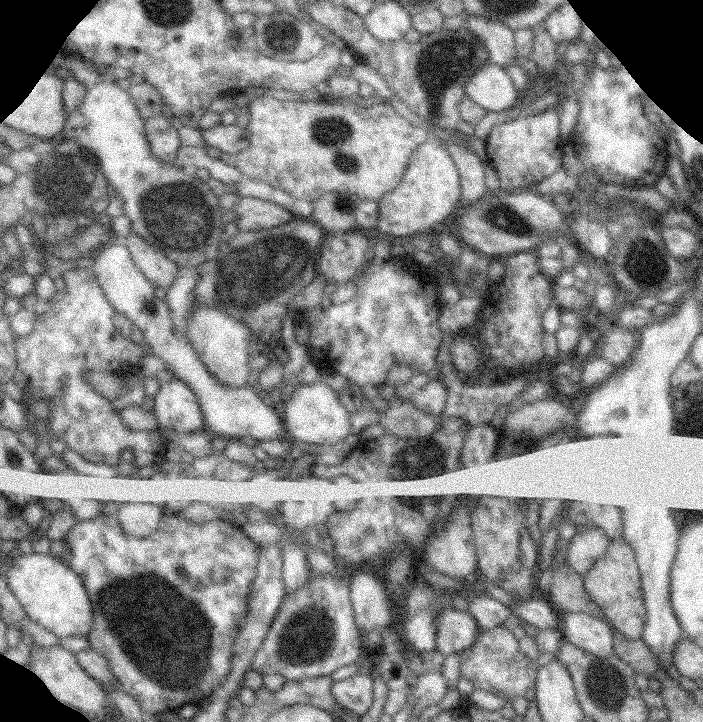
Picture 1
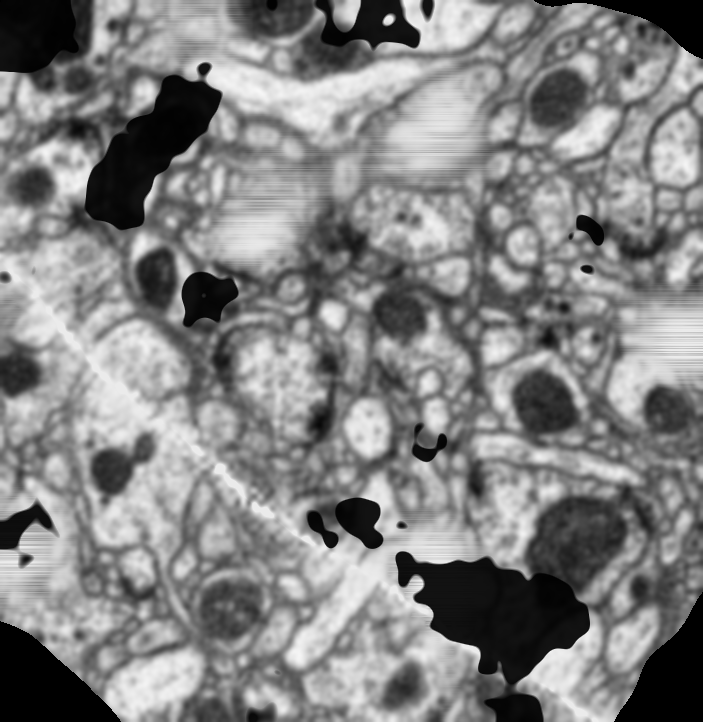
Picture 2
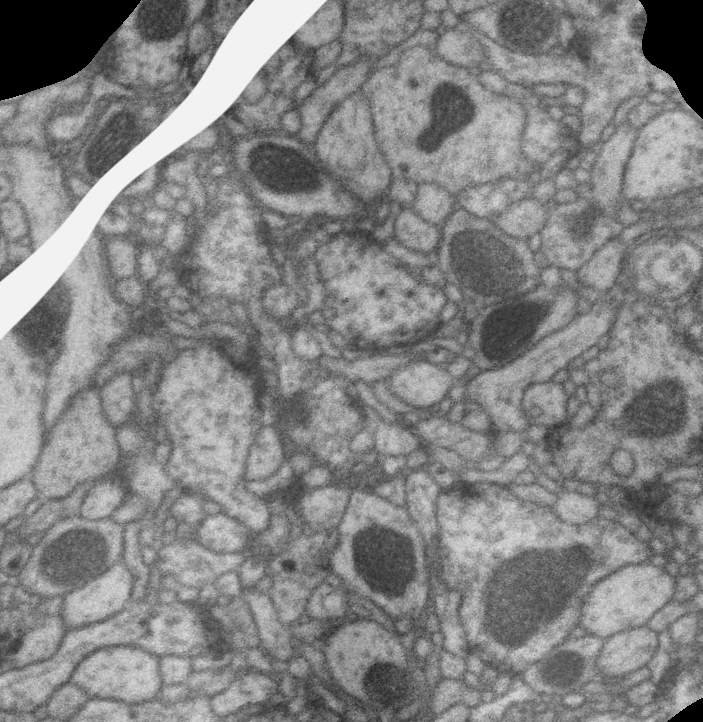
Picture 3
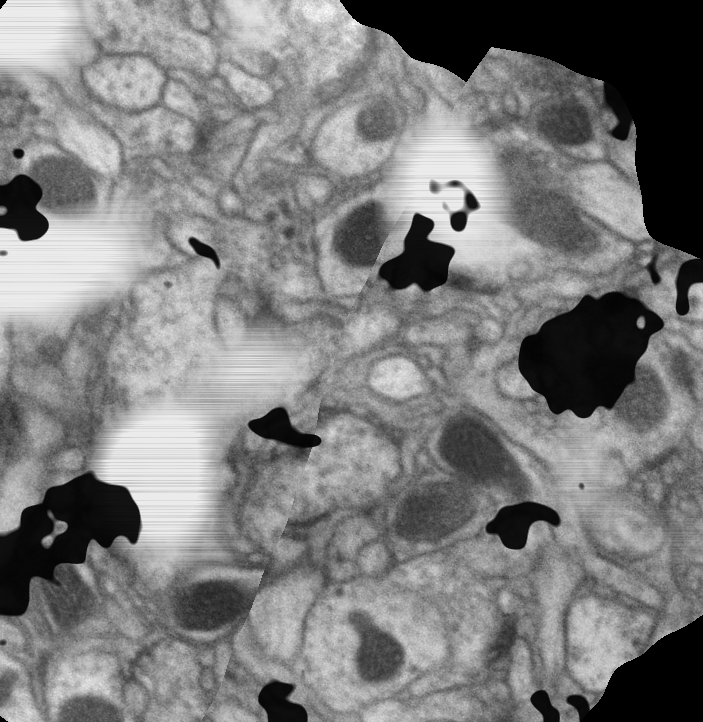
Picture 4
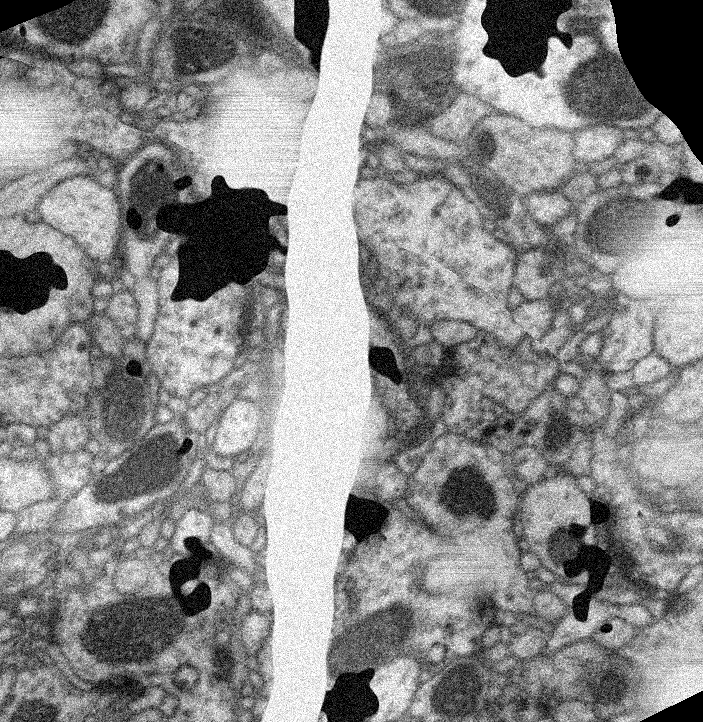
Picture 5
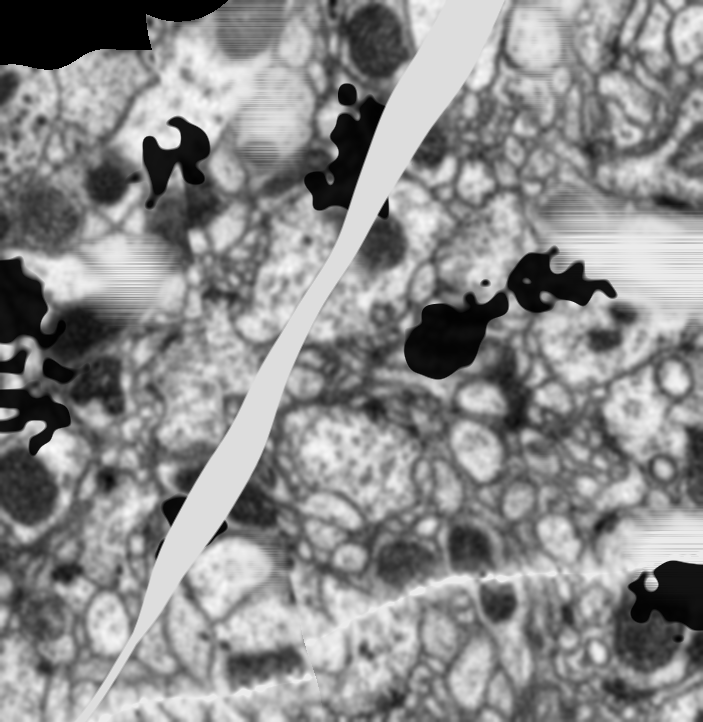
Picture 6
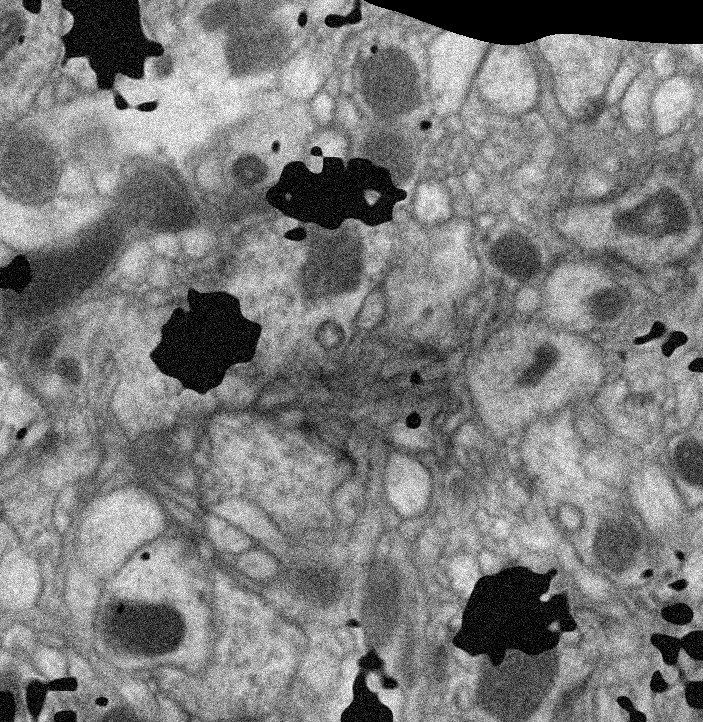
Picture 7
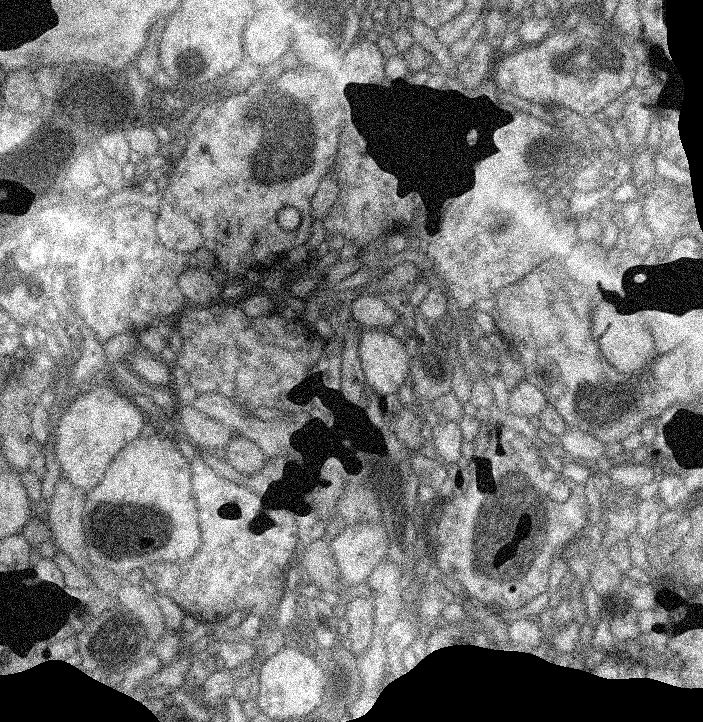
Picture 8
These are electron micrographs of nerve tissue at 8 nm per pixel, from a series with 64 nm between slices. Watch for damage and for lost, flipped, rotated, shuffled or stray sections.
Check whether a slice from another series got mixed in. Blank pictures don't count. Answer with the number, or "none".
none

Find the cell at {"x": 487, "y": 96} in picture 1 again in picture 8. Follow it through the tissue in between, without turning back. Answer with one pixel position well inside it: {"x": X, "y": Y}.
{"x": 6, "y": 508}

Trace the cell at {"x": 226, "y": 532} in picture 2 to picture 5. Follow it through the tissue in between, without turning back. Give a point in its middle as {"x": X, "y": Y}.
{"x": 70, "y": 437}

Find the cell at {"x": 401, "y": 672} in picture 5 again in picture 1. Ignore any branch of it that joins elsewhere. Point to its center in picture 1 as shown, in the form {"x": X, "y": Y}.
{"x": 56, "y": 598}

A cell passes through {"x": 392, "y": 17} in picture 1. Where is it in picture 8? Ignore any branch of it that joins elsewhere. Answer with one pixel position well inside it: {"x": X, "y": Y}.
{"x": 46, "y": 573}

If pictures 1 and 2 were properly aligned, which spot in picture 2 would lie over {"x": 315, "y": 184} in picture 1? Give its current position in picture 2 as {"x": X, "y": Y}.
{"x": 174, "y": 475}

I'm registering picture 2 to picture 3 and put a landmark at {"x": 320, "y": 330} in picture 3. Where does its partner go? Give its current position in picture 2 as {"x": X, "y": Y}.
{"x": 316, "y": 329}

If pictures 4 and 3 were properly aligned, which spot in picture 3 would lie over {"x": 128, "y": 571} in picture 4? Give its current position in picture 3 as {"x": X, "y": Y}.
{"x": 197, "y": 186}

